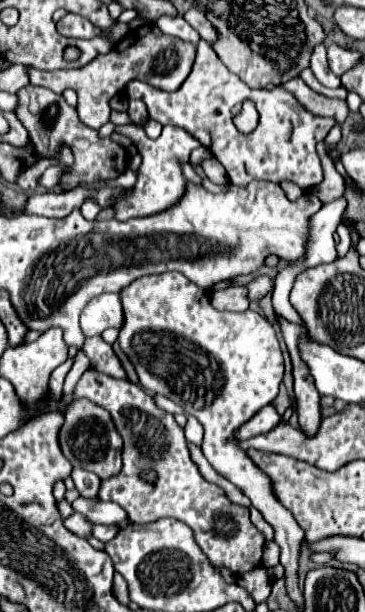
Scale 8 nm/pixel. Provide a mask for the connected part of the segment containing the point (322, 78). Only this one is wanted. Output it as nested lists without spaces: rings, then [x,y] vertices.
[[[324,45],[314,47],[312,57],[310,57],[310,69],[312,69],[314,77],[316,77],[324,87],[330,87],[330,89],[340,87],[340,77],[336,77],[336,75],[330,71],[330,67],[328,67],[326,47],[324,47]]]

